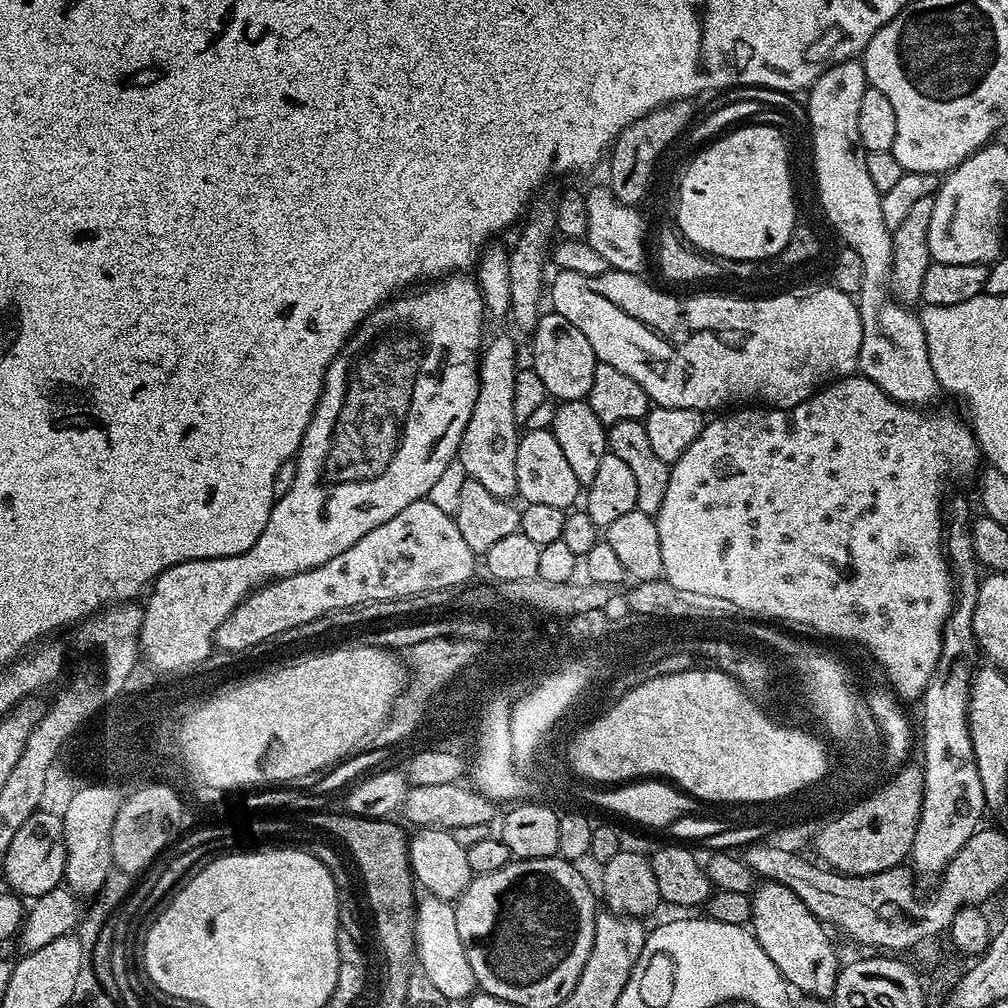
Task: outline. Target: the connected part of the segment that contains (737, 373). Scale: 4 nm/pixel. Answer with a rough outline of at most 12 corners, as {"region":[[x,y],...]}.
{"region":[[550,280],[551,307],[662,408],[791,410],[858,368],[813,296]]}

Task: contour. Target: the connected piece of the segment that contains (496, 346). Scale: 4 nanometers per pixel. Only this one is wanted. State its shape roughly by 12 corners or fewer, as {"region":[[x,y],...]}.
{"region":[[513,342],[481,349],[478,398],[457,448],[467,477],[517,495]]}

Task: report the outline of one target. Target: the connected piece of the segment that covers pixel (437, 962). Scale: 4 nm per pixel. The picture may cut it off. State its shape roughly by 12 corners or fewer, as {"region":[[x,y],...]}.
{"region":[[416,901],[416,955],[449,1002],[477,991],[453,901]]}

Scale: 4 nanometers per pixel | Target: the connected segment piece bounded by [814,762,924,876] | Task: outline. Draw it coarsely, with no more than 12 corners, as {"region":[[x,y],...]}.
{"region":[[908,762],[879,796],[814,832],[846,876],[901,867],[912,850],[923,767]]}

